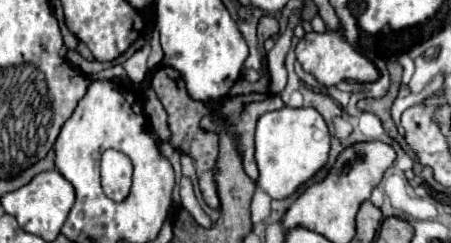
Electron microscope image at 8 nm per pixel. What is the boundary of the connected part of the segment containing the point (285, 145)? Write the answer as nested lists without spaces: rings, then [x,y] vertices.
[[[284,107],[280,111],[264,113],[256,123],[254,143],[260,171],[256,185],[264,189],[272,199],[290,197],[302,183],[310,181],[326,165],[330,153],[330,133],[326,121],[312,107]]]

